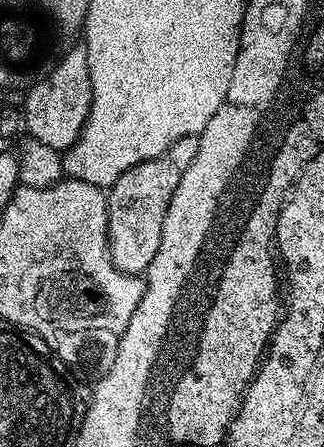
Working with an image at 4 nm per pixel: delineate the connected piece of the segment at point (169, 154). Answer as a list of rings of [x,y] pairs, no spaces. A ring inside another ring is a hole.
[[[195,134],[182,136],[182,140],[174,143],[162,156],[151,158],[142,164],[134,164],[134,168],[122,172],[122,176],[118,176],[118,180],[107,191],[108,251],[114,264],[122,272],[143,275],[148,269],[150,260],[154,260],[158,252],[158,244],[162,244],[162,224],[166,220],[166,208],[170,208],[170,200],[174,196],[174,188],[178,188],[178,180],[182,180],[182,172],[186,172],[194,156],[198,156],[199,143],[199,137]]]

